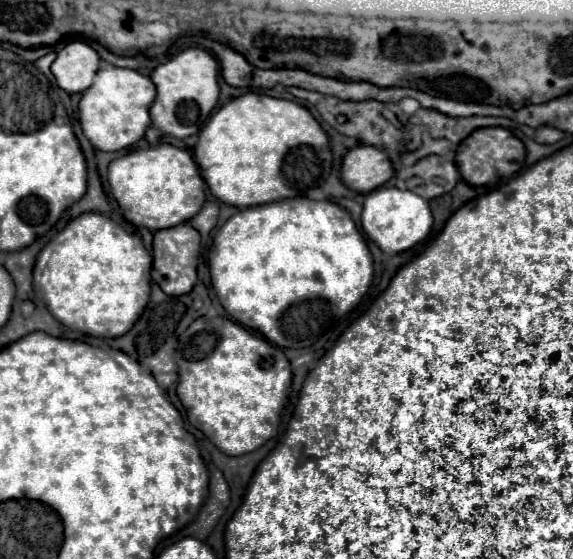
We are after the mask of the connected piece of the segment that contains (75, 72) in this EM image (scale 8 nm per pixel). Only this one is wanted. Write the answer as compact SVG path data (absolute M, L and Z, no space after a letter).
M80 40L66 44L52 62L52 74L58 86L68 94L84 92L94 82L98 68L100 58L96 50Z

